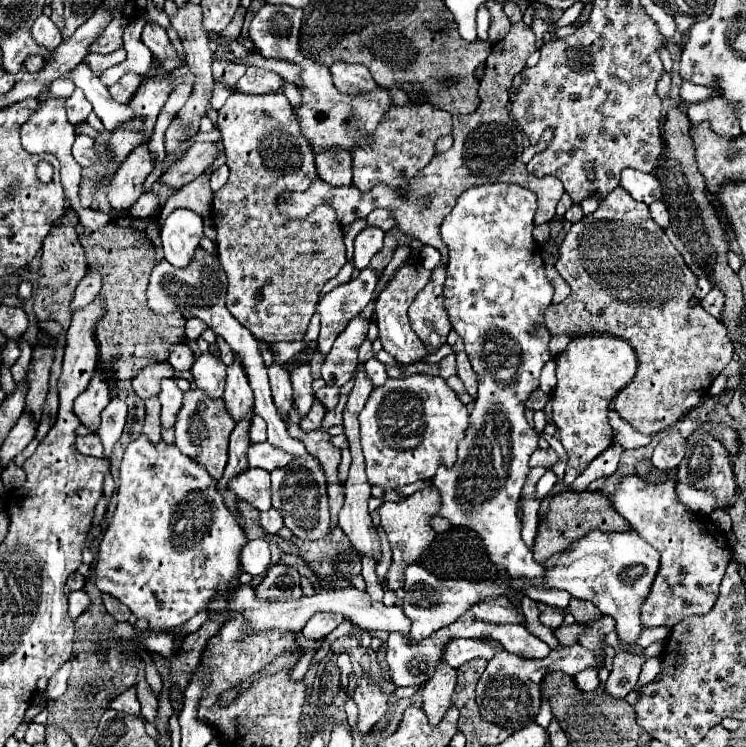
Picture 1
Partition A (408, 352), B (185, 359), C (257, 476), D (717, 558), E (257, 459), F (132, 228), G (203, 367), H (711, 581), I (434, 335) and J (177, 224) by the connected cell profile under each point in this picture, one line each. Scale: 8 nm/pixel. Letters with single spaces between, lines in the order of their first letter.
A
B
C
D H
E
F
G
I
J

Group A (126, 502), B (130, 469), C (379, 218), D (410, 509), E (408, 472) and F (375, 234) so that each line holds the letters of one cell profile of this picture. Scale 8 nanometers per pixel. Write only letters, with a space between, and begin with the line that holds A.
A B
C
D
E
F

